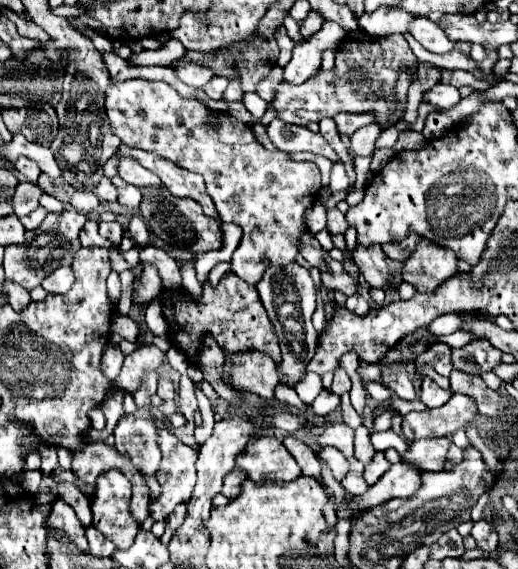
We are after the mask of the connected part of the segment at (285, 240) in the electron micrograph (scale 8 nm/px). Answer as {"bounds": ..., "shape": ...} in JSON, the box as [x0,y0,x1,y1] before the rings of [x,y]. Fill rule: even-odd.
{"bounds":[105,80,321,284],"shape":[[[125,80],[107,88],[105,110],[113,132],[127,144],[147,152],[155,152],[161,158],[175,162],[177,166],[199,172],[205,178],[207,194],[213,198],[221,222],[235,222],[243,228],[243,238],[239,248],[233,252],[231,272],[235,272],[245,282],[257,284],[263,272],[271,266],[287,266],[295,260],[299,252],[299,238],[307,232],[305,210],[313,206],[317,190],[321,190],[321,174],[313,162],[293,162],[285,152],[271,152],[263,148],[253,130],[235,118],[225,118],[219,128],[207,122],[209,108],[197,100],[181,98],[175,88],[167,82],[147,82],[147,80]]]}

